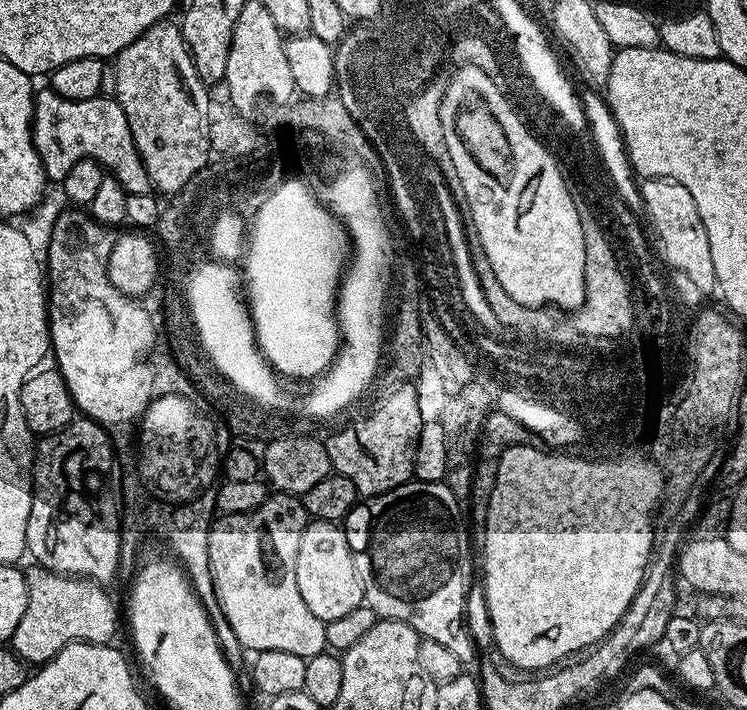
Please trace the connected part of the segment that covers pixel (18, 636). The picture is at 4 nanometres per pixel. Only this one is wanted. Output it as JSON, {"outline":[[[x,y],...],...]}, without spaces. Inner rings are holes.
{"outline":[[[32,566],[26,577],[28,601],[26,614],[18,622],[10,648],[28,666],[44,666],[67,644],[81,640],[84,646],[108,646],[116,636],[116,604],[105,585],[83,576],[63,576],[48,568]]]}

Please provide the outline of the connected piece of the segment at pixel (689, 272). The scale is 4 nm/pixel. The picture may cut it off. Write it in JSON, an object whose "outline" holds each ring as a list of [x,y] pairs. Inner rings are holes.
{"outline":[[[648,178],[643,183],[639,185],[639,192],[643,200],[648,200],[648,209],[652,212],[654,226],[651,233],[658,252],[667,254],[671,264],[680,264],[676,272],[685,281],[688,279],[698,291],[715,293],[718,285],[714,258],[710,258],[710,238],[706,238],[706,226],[702,226],[702,218],[698,214],[698,206],[694,206],[690,190],[673,180]]]}

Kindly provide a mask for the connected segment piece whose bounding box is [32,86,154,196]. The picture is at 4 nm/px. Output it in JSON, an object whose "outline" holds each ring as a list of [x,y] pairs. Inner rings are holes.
{"outline":[[[44,86],[44,89],[37,91],[34,96],[34,107],[32,109],[32,141],[36,147],[38,158],[44,167],[48,180],[63,181],[64,175],[74,166],[74,162],[83,160],[93,160],[98,162],[105,173],[111,174],[128,195],[146,194],[153,191],[153,185],[147,176],[146,166],[143,165],[142,158],[134,146],[134,138],[130,134],[130,126],[122,106],[114,98],[106,98],[101,94],[94,98],[85,100],[71,100],[62,98],[51,87]]]}

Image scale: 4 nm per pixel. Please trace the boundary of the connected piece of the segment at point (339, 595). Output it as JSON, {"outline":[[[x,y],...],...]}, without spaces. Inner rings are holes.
{"outline":[[[312,520],[305,524],[298,542],[298,566],[294,566],[302,602],[310,606],[310,614],[314,614],[314,618],[325,622],[346,618],[346,614],[358,610],[365,603],[366,580],[363,575],[360,577],[356,556],[348,545],[347,534],[340,527],[339,523],[331,520]]]}

